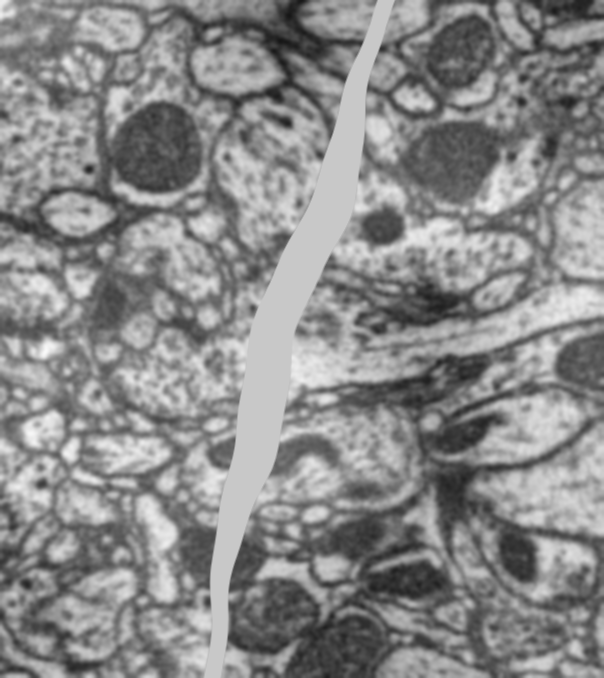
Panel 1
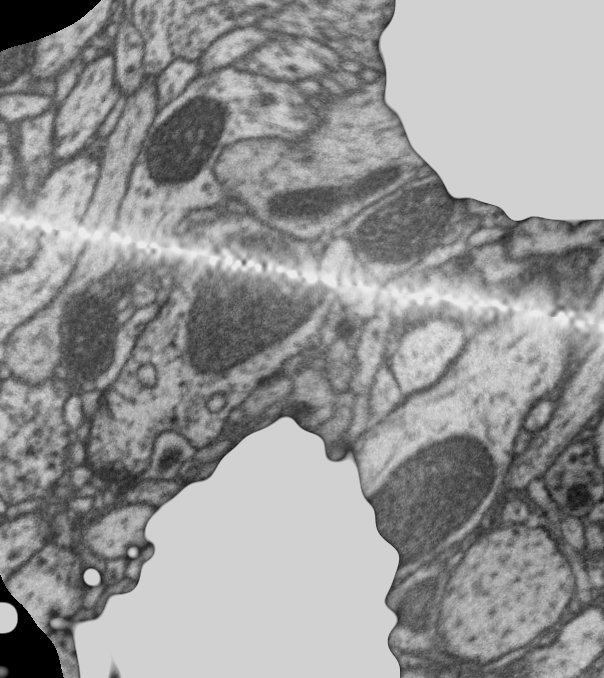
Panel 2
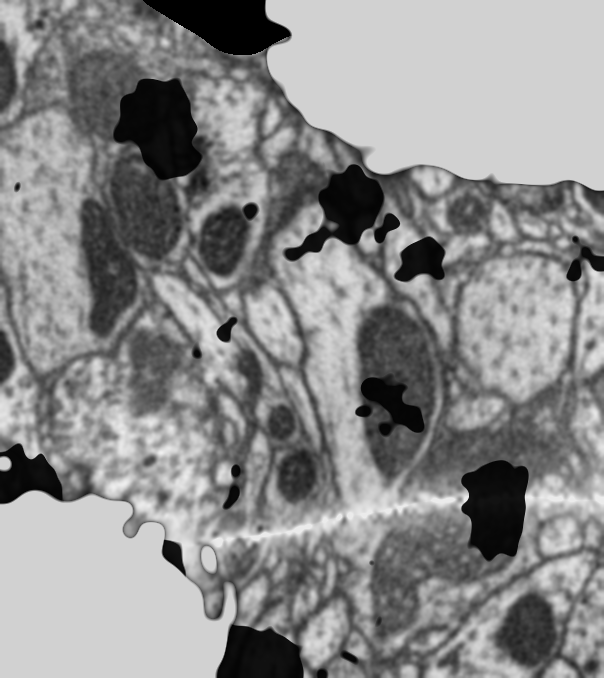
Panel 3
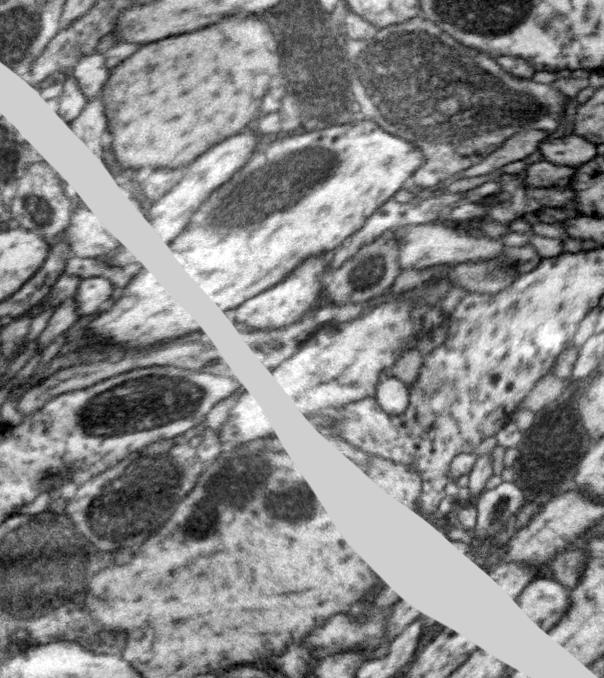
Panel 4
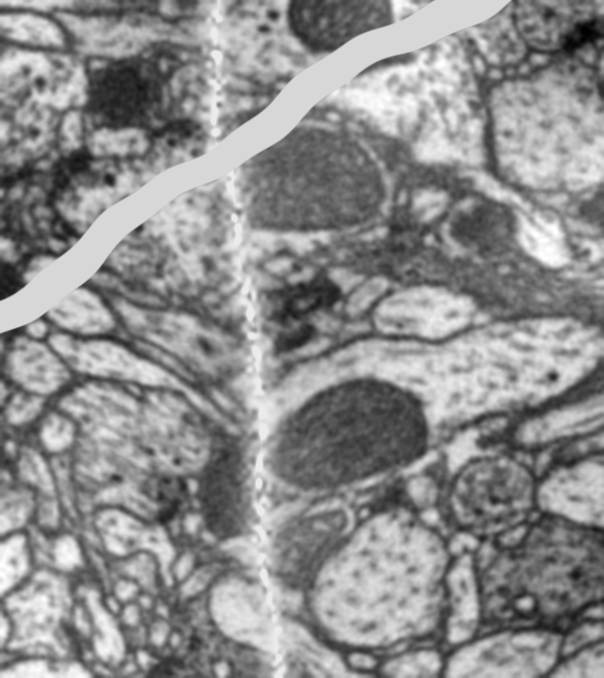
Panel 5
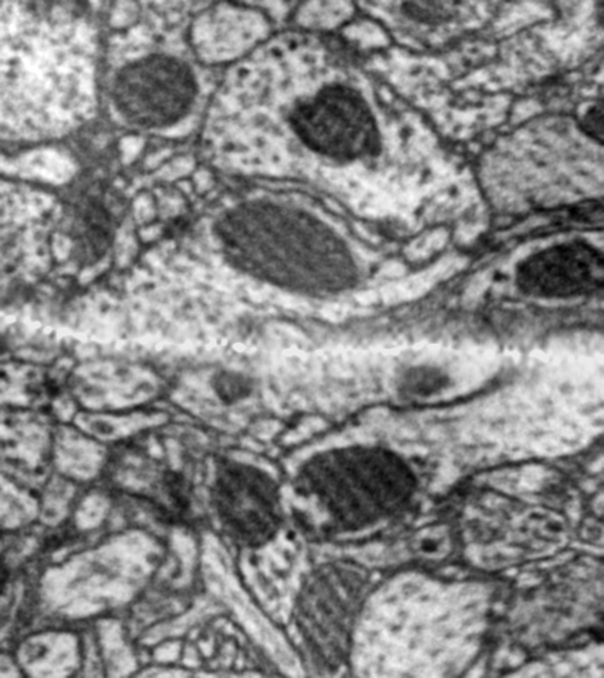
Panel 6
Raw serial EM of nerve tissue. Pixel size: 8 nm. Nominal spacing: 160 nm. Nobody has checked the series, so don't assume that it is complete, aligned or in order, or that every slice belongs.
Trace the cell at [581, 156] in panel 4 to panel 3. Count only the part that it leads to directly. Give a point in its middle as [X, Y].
[322, 634]

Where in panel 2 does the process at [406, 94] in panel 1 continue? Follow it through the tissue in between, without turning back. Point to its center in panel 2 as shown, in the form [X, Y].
[171, 83]

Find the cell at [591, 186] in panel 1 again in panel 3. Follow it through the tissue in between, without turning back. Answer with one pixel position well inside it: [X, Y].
[44, 218]

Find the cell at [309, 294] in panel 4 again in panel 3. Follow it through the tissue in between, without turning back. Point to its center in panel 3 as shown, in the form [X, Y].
[271, 322]

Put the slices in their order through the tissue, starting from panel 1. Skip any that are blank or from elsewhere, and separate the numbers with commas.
1, 6, 5, 2, 3, 4

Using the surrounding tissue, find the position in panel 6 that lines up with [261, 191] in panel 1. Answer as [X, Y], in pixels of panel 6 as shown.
[257, 133]

